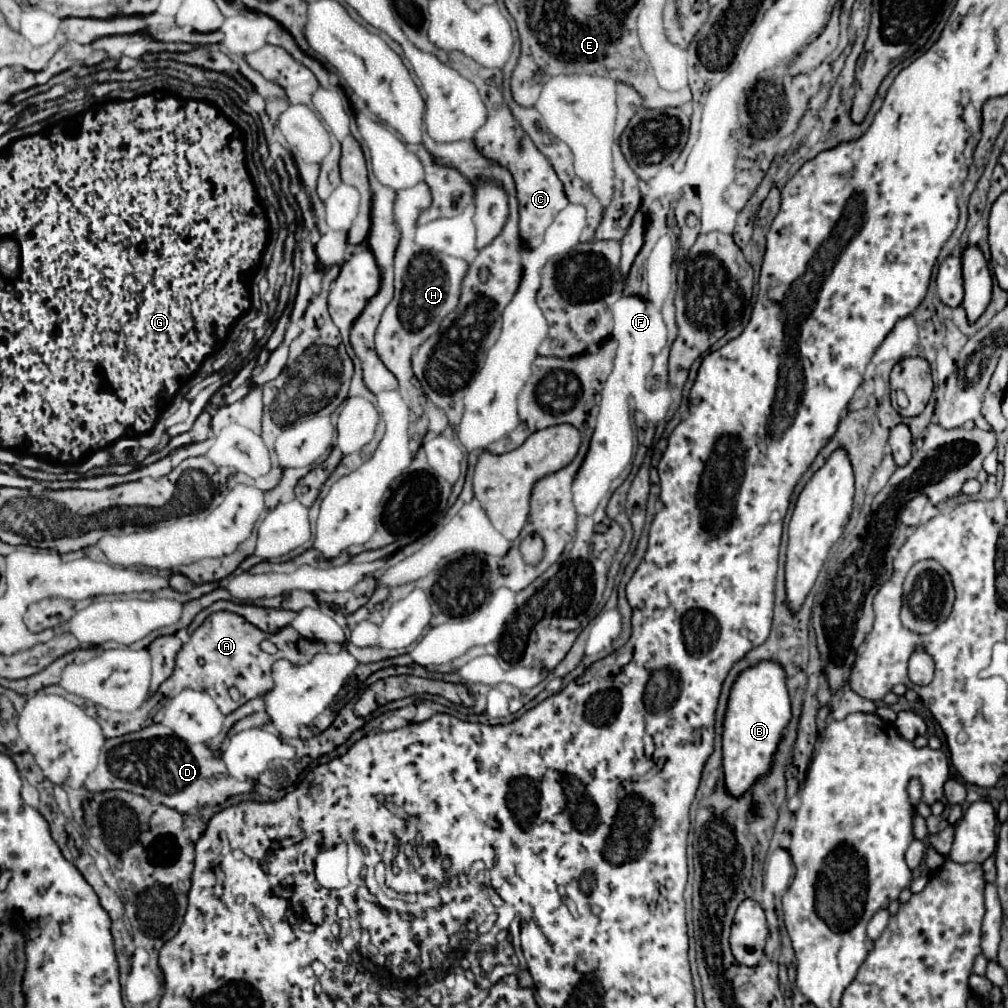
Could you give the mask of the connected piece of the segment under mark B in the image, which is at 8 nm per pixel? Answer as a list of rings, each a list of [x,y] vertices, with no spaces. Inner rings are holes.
[[[761,661],[743,671],[735,681],[723,727],[723,769],[725,787],[731,797],[741,797],[753,781],[761,781],[773,765],[773,753],[791,721],[791,705],[785,685],[785,673],[775,661]]]

